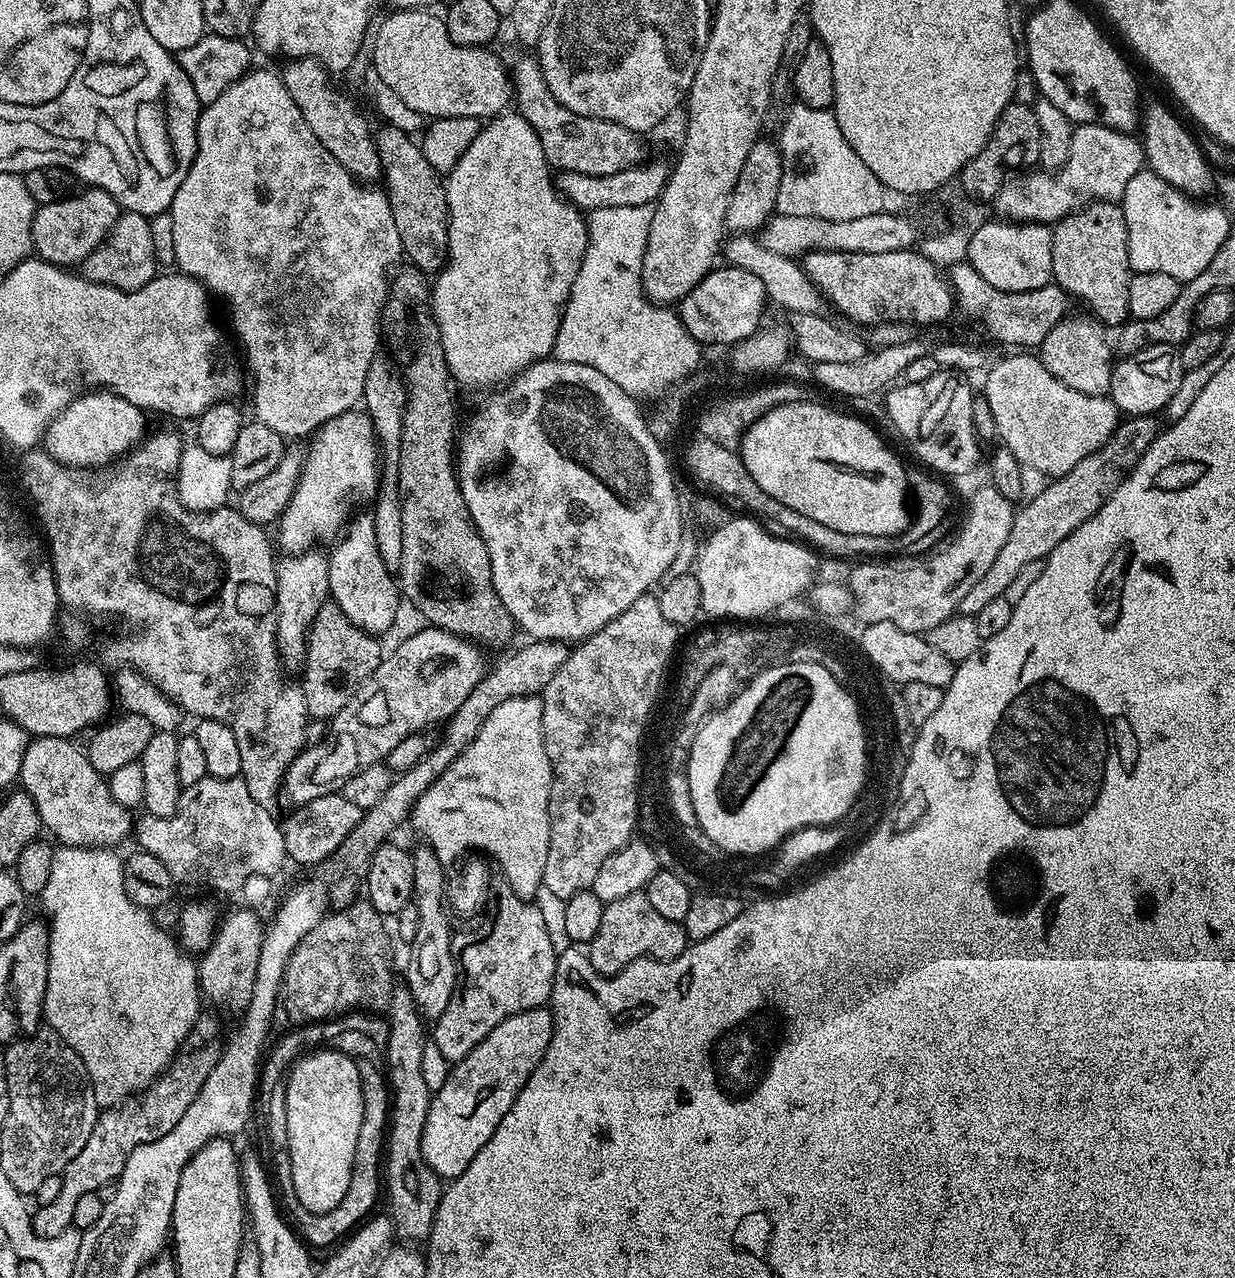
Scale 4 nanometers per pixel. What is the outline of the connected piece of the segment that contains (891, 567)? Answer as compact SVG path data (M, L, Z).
M994 487L980 488L972 496L968 509L964 512L964 521L956 532L956 537L949 542L948 548L937 547L923 554L911 554L905 560L892 560L896 558L880 558L875 562L860 562L856 569L846 577L846 583L852 592L854 610L863 614L864 619L870 623L894 622L898 630L919 632L926 634L934 626L946 622L946 618L957 615L962 598L977 584L978 578L990 570L998 550L1002 550L1003 543L1010 535L1010 526L1016 517L1014 504L1002 498Z

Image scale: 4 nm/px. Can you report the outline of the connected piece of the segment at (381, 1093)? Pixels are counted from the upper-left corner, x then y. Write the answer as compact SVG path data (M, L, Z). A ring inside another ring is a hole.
M357 1059L356 1069L360 1075L360 1085L362 1086L362 1106L364 1107L362 1130L358 1130L358 1146L354 1150L350 1190L346 1190L346 1198L342 1198L342 1202L338 1202L338 1206L334 1206L334 1210L314 1214L303 1208L298 1202L298 1198L294 1194L294 1182L288 1184L290 1164L284 1164L284 1153L287 1152L284 1149L284 1130L286 1128L280 1128L280 1116L276 1116L276 1132L272 1132L268 1137L270 1146L272 1146L270 1168L274 1173L274 1180L278 1185L283 1207L286 1209L287 1215L294 1221L305 1245L311 1246L313 1249L315 1249L314 1247L324 1248L327 1244L335 1245L337 1242L343 1241L373 1211L371 1208L375 1206L376 1199L379 1196L381 1199L382 1196L382 1153L386 1148L386 1133L390 1119L390 1089L385 1073L381 1067L379 1070L374 1061Z

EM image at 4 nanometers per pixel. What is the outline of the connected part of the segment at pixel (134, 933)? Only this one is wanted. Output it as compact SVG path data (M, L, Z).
M60 846L56 848L56 853L54 854L54 862L50 869L50 882L46 882L42 893L42 901L44 900L44 908L48 911L48 916L46 915L47 925L48 925L48 941L50 942L50 954L48 955L48 977L46 978L46 994L44 995L44 1015L43 1019L46 1021L47 1027L51 1031L55 1032L61 1040L71 1046L75 1052L78 1054L78 1058L82 1058L82 1062L86 1066L89 1078L92 1079L92 1089L96 1095L97 1105L100 1106L116 1106L121 1102L135 1097L137 1094L144 1091L165 1068L171 1064L173 1058L176 1057L177 1052L181 1051L182 1045L185 1040L188 1039L189 1034L192 1033L192 1027L195 1026L197 1020L201 1019L202 1012L200 1012L200 1004L202 1005L202 993L200 990L200 985L198 983L198 964L195 959L189 956L189 953L185 951L183 947L178 943L177 937L167 932L158 921L155 920L153 913L146 908L139 908L134 902L130 902L130 898L126 894L124 889L124 860L122 856L119 856L119 851L110 848L70 848L67 846Z

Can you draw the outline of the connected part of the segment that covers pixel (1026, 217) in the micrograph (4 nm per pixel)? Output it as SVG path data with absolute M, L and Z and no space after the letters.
M1104 124L1073 127L1070 158L1066 158L1064 167L1055 171L1028 170L1013 175L1016 177L1013 180L1011 177L1001 186L1000 193L996 195L995 215L1012 222L1055 225L1064 216L1098 200L1123 201L1130 178L1141 172L1145 164L1143 143L1135 135L1119 132Z

